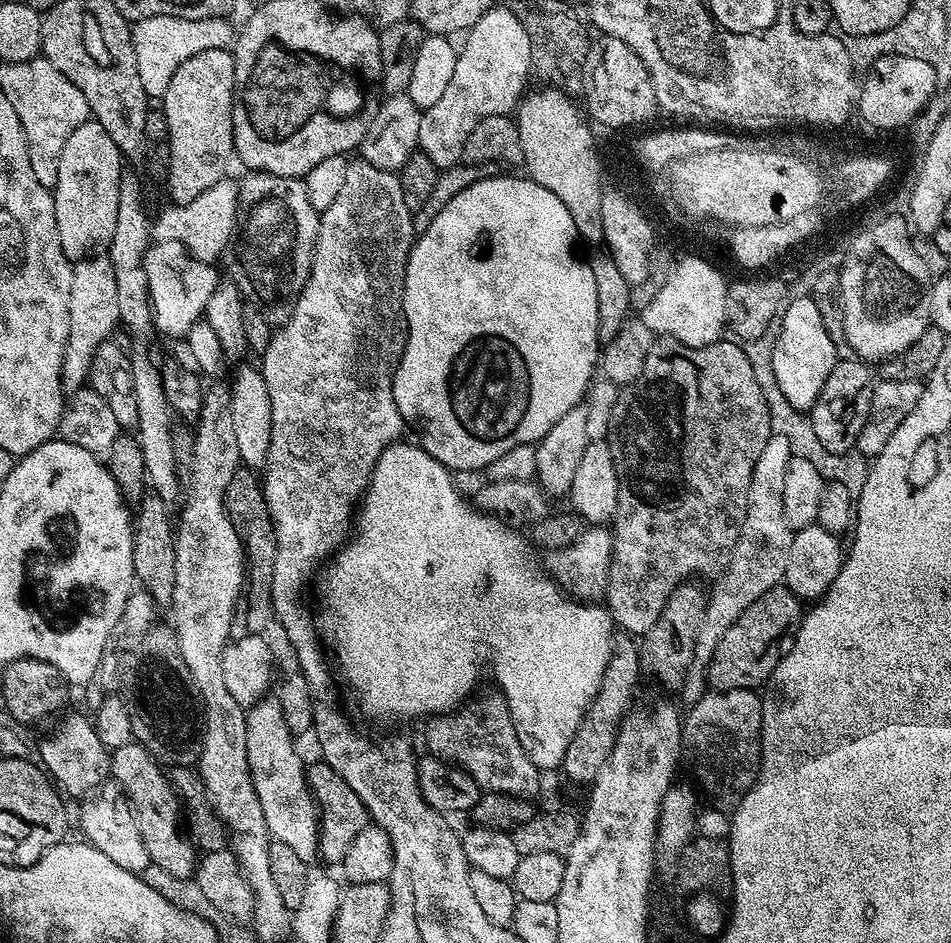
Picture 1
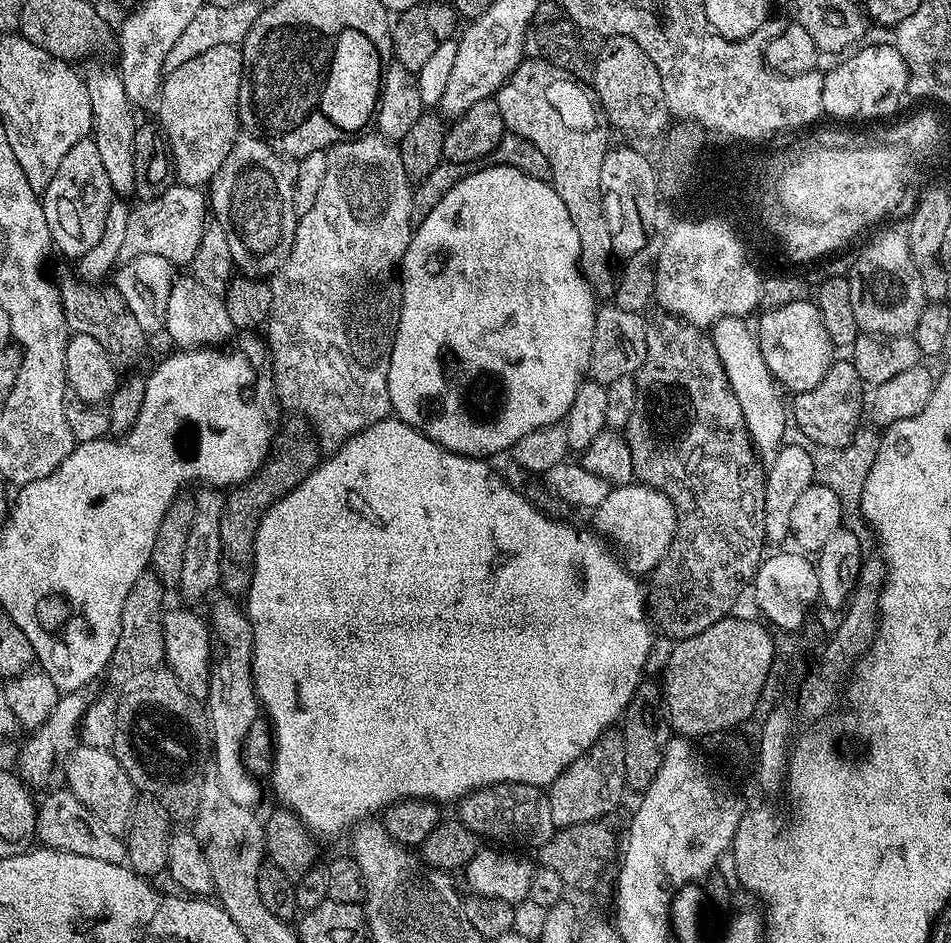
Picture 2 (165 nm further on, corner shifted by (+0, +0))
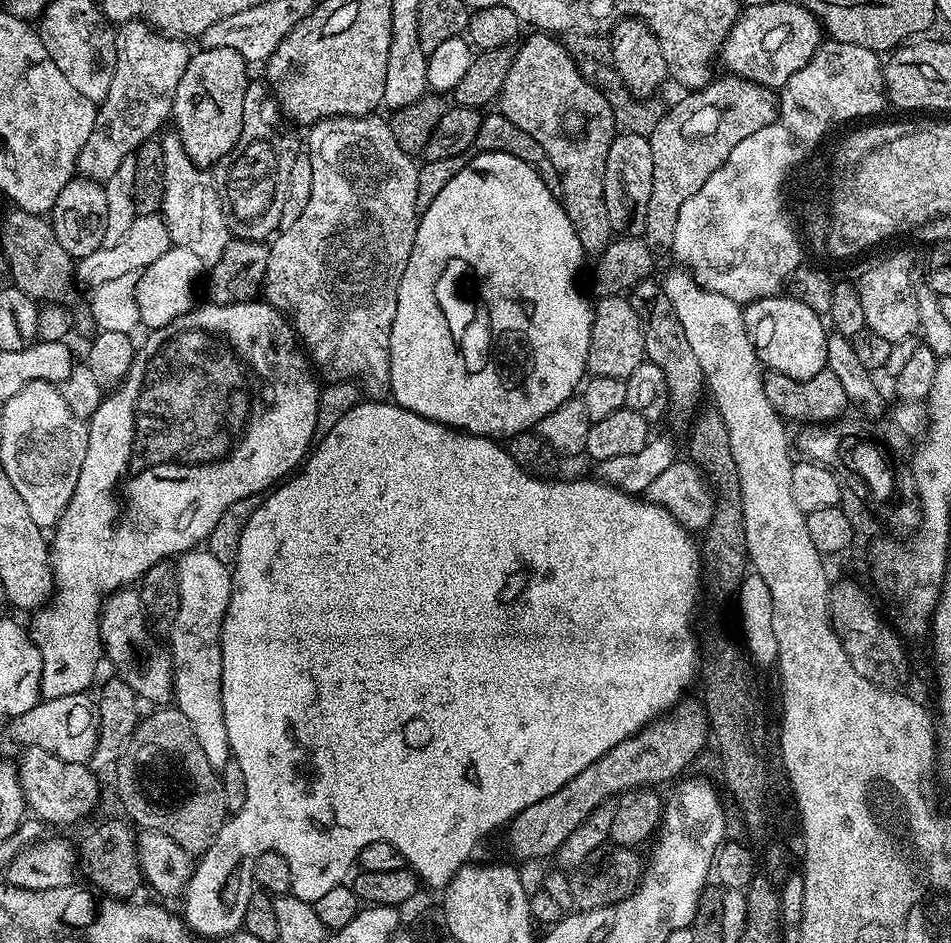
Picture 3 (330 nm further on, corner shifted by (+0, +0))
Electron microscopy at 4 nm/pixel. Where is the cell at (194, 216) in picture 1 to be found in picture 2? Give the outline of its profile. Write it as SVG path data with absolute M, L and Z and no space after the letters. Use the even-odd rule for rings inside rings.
M176 182L170 190L166 190L166 194L162 194L162 198L145 200L135 206L137 208L133 207L128 213L120 260L156 254L158 258L166 258L173 266L191 265L194 250L198 250L198 242L202 242L202 234L210 216L210 205L205 193L201 189Z

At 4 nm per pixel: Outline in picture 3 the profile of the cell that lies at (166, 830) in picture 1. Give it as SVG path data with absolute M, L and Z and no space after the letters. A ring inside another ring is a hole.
M25 747L18 759L20 788L25 794L27 811L45 825L76 824L83 816L92 812L100 796L97 773L88 764L62 762L62 758L51 756L41 748Z

